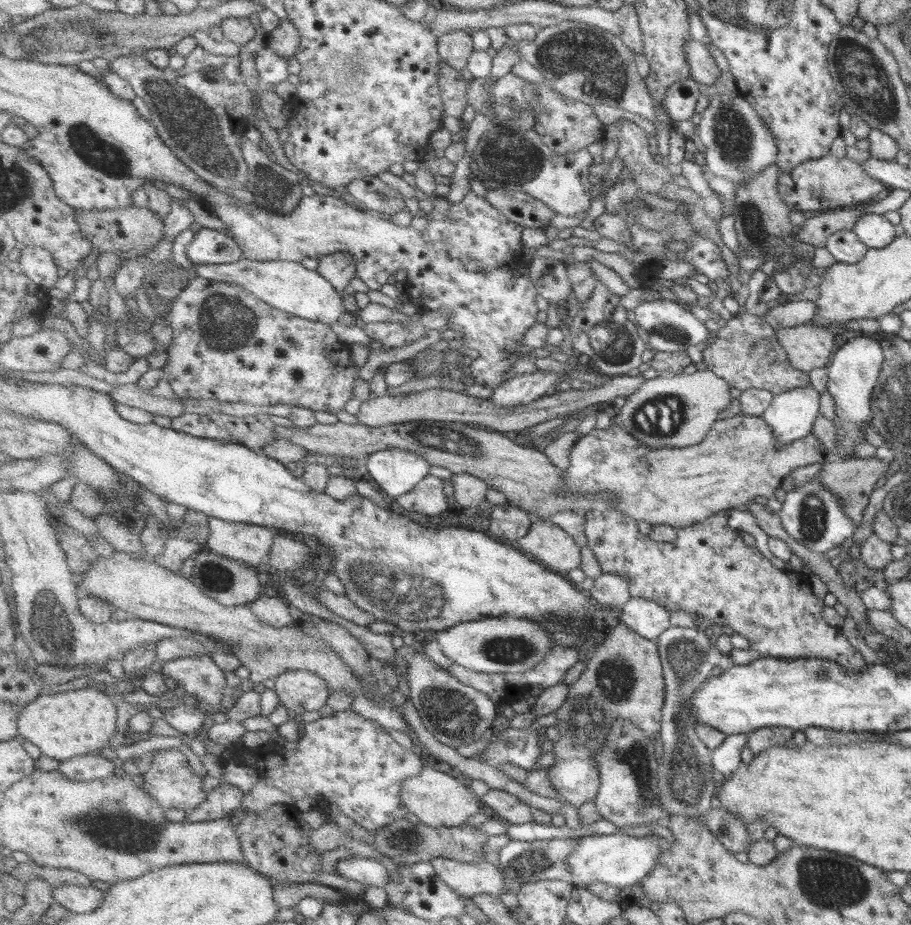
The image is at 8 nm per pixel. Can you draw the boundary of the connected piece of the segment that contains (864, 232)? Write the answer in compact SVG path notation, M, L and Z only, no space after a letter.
M868 212L855 222L853 231L868 248L886 248L894 241L894 225L876 213Z

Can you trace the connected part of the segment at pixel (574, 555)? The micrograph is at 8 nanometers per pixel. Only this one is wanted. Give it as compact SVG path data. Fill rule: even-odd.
M535 519L530 532L516 542L524 552L538 558L544 566L556 573L567 574L582 566L583 548L552 520Z

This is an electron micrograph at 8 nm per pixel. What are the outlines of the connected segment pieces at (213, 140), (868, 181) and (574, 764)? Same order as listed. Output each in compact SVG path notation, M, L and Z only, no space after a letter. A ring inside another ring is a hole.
M198 47L190 56L187 56L187 63L182 69L174 69L172 67L160 68L156 66L153 62L150 62L144 53L132 53L130 55L130 60L132 60L132 64L130 64L130 68L114 68L114 72L118 72L120 76L123 76L138 93L138 97L144 98L150 106L152 106L152 122L153 126L156 126L156 130L158 130L158 134L161 135L162 140L174 150L174 154L181 158L182 162L184 162L187 166L190 166L191 170L194 170L194 173L198 174L202 179L205 179L208 183L211 183L214 186L219 186L222 190L231 191L234 193L241 193L244 190L248 190L248 183L250 183L250 168L248 162L246 161L246 157L244 155L244 149L242 149L242 142L245 141L246 132L248 132L248 128L254 127L254 123L258 118L258 112L256 112L256 106L262 106L262 98L264 88L261 87L257 91L252 91L248 86L246 86L245 78L242 75L242 56L234 55L234 56L226 56L226 54L214 54L214 52L210 52L206 50L206 48Z
M831 154L823 158L809 159L804 163L798 164L788 174L780 174L777 182L778 196L791 209L804 212L821 212L852 207L858 204L873 204L882 197L887 191L882 182L876 178L864 174L862 163L850 160L848 156L842 159L836 158Z
M625 623L612 628L605 643L597 646L596 650L587 658L587 669L571 685L571 693L565 706L562 706L556 713L552 712L552 714L536 718L530 727L536 731L543 728L553 729L551 738L555 742L557 764L550 767L549 771L555 787L561 792L560 800L574 805L578 809L585 805L586 801L596 800L594 796L598 796L601 770L597 761L597 752L605 745L616 721L634 722L638 728L642 728L648 734L650 740L654 741L658 738L658 734L662 734L663 710L667 701L665 666L657 642L641 636Z

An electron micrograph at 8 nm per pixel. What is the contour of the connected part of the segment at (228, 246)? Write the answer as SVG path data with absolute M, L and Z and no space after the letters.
M202 228L187 248L187 257L196 265L230 264L244 259L240 244L221 230Z

